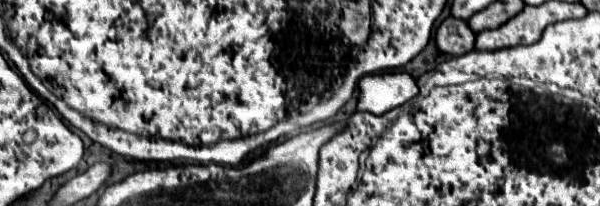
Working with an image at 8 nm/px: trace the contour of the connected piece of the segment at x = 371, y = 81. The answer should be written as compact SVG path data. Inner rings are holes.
M409 73L367 75L361 79L359 89L361 95L357 109L369 111L373 115L383 115L419 93L415 77Z

